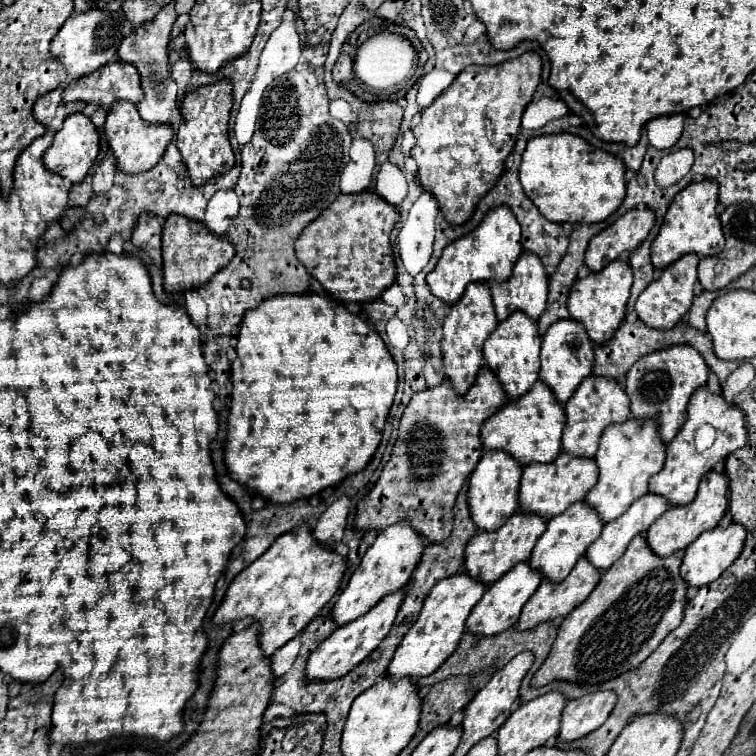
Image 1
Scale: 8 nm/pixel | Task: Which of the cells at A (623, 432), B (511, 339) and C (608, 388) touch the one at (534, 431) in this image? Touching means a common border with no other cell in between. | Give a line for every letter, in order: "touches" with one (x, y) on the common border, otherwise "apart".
A: apart
B: touches (525, 393)
C: touches (563, 427)

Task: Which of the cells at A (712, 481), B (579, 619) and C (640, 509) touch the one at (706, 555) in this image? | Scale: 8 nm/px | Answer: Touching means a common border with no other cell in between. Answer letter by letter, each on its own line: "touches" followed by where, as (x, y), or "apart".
A: touches (699, 535)
B: touches (680, 575)
C: apart

